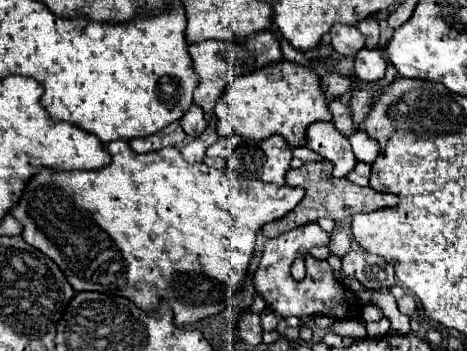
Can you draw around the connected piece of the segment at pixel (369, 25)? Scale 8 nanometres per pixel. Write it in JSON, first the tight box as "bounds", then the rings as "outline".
{"bounds":[358,18,378,50],"outline":[[[368,18],[368,20],[362,20],[358,24],[358,30],[364,34],[366,38],[366,48],[368,50],[374,50],[378,46],[378,22],[374,18]]]}

